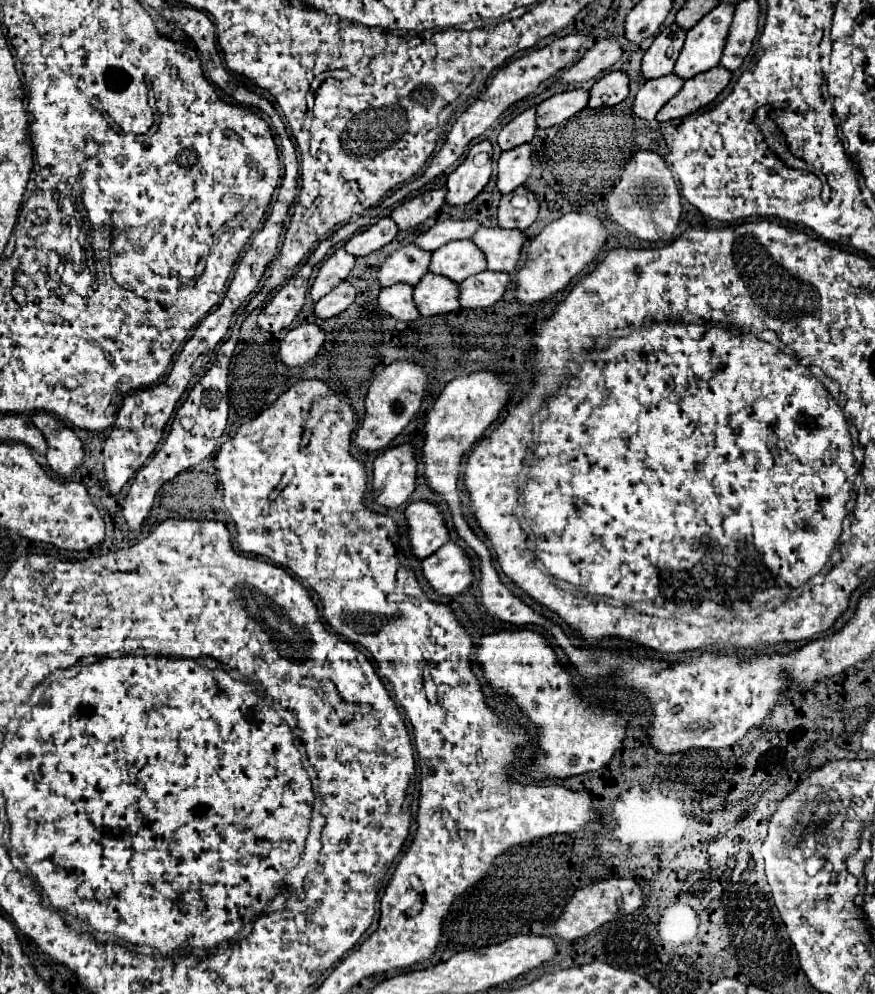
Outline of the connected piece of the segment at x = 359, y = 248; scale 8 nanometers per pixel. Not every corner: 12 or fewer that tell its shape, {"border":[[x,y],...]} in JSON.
{"border":[[392,218],[354,234],[344,248],[366,256],[398,234]]}

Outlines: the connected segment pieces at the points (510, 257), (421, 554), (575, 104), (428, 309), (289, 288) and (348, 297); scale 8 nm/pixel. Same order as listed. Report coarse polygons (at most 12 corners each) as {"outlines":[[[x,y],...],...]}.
{"outlines":[[[480,228],[472,240],[488,270],[514,272],[526,234]],[[436,504],[406,508],[410,546],[420,560],[450,540]],[[582,88],[538,104],[538,126],[548,128],[588,106]],[[428,272],[414,286],[422,316],[456,312],[460,284]],[[304,264],[260,310],[260,328],[278,332],[304,306],[310,274]],[[344,280],[316,302],[318,318],[344,312],[356,298],[356,288]]]}

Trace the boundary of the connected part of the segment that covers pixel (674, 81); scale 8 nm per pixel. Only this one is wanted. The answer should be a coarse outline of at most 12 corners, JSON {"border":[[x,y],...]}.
{"border":[[678,74],[646,80],[634,98],[634,114],[654,120],[684,86]]}

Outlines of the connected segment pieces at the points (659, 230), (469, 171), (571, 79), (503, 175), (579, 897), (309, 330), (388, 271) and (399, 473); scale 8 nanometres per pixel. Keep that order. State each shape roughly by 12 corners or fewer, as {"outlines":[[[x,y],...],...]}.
{"outlines":[[[638,152],[608,198],[614,222],[668,242],[680,192],[664,158]],[[488,140],[474,144],[466,160],[446,180],[446,202],[468,204],[490,180],[492,156]],[[616,38],[598,40],[562,74],[566,84],[610,70],[624,50]],[[520,144],[498,160],[498,190],[508,194],[532,172],[532,146]],[[608,878],[574,892],[556,934],[578,940],[638,910],[636,880]],[[304,322],[286,332],[280,358],[300,366],[324,344],[324,330]],[[402,246],[378,272],[380,286],[416,284],[432,252]],[[410,442],[374,460],[374,500],[394,508],[416,488]]]}

